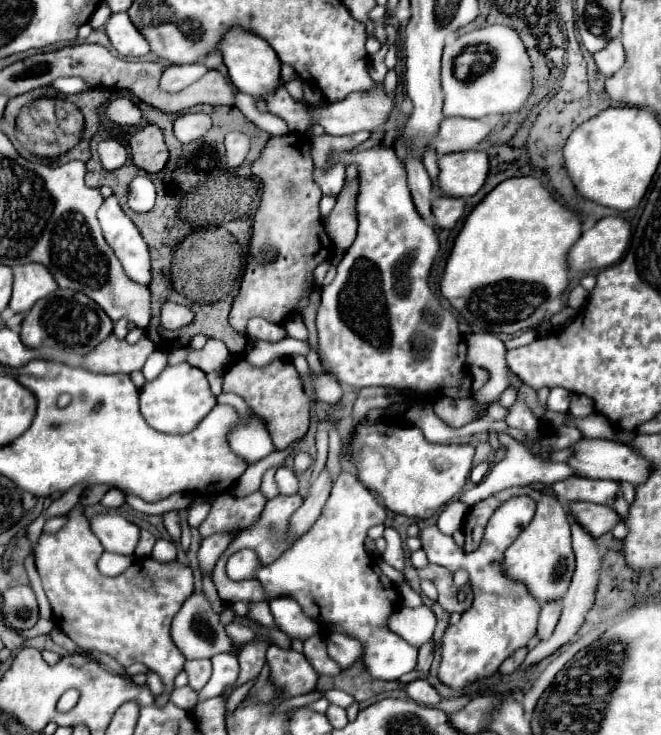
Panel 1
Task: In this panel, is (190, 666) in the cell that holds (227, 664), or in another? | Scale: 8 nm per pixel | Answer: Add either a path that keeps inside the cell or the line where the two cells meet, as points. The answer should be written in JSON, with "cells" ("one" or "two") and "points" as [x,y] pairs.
{"cells":"two","points":[[198,692],[201,691],[203,687],[205,687],[205,685],[209,682],[209,679],[211,678],[212,663],[210,662],[210,660]]}

